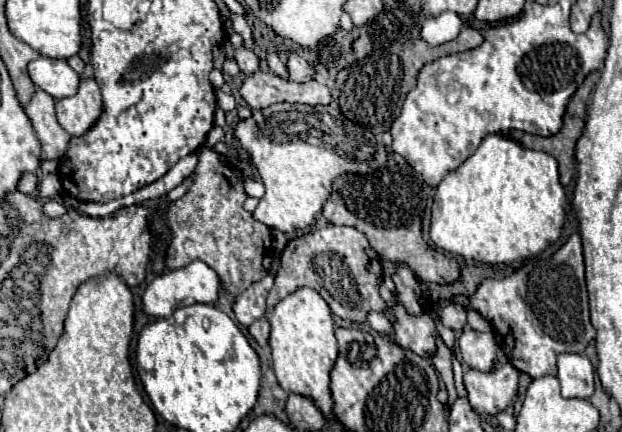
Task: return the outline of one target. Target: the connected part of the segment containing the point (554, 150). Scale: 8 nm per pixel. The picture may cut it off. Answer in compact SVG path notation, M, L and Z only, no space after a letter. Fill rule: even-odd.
M566 114L564 126L562 126L562 130L556 136L542 138L542 136L534 136L534 134L528 134L528 132L520 134L516 130L510 136L514 140L522 142L526 148L542 150L542 152L548 152L550 156L554 156L558 160L558 164L560 164L560 182L564 186L570 184L570 180L574 176L574 166L576 166L574 146L576 146L576 140L580 136L580 128L574 124L570 114Z

